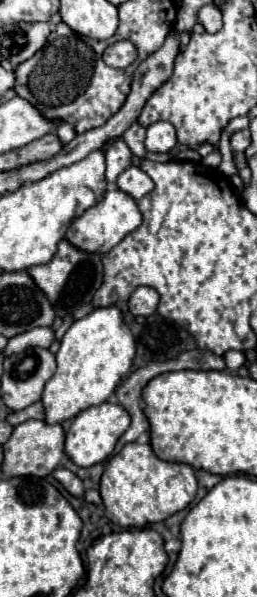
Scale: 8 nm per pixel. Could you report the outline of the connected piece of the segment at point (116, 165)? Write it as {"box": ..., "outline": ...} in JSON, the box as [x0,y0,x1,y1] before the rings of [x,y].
{"box":[106,137,130,181],"outline":[[[118,137],[112,147],[106,151],[106,179],[108,181],[116,181],[116,177],[130,167],[130,149],[126,145],[126,141],[122,137]]]}

